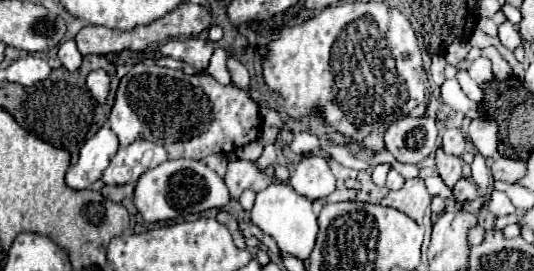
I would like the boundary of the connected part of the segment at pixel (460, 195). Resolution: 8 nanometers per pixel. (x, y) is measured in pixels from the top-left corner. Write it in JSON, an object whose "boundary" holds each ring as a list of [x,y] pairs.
{"boundary":[[[460,179],[456,185],[454,185],[454,199],[458,203],[466,203],[466,201],[474,201],[478,197],[478,185],[470,179]]]}

